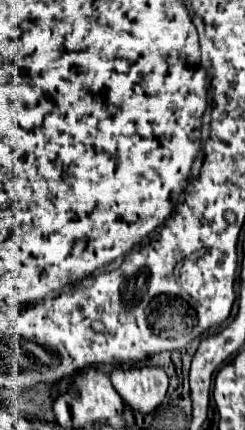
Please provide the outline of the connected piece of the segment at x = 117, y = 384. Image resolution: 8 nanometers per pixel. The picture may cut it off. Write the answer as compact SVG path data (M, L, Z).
M159 367L115 369L111 383L121 399L139 413L155 411L167 393L167 373Z

